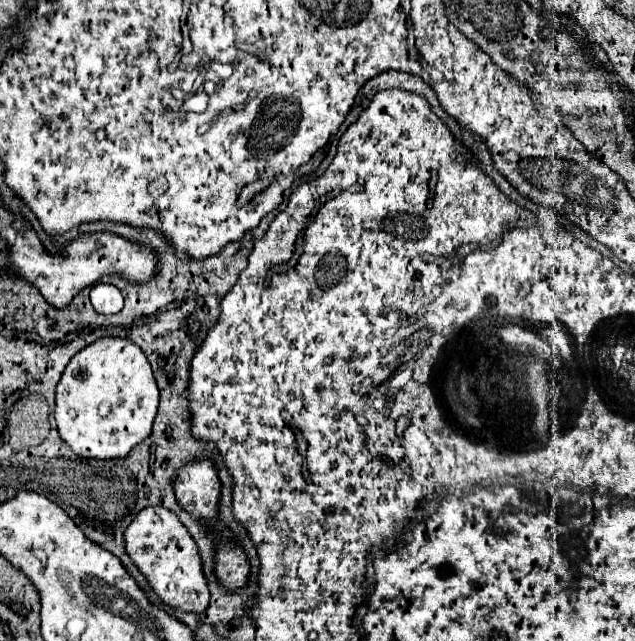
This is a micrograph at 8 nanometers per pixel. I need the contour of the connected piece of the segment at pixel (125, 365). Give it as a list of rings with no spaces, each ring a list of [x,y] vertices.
[[[102,338],[82,348],[66,366],[56,390],[56,424],[62,440],[82,458],[124,458],[136,444],[150,436],[158,410],[158,386],[142,350],[124,338]]]

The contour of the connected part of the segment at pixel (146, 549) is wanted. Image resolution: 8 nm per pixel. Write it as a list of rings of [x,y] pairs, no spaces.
[[[162,506],[146,508],[132,520],[128,530],[124,532],[124,540],[126,540],[126,550],[134,560],[134,564],[140,568],[140,572],[152,584],[154,592],[168,606],[198,614],[206,610],[210,592],[202,572],[198,548],[190,538],[188,530],[178,522],[178,516],[174,516],[170,510]]]

